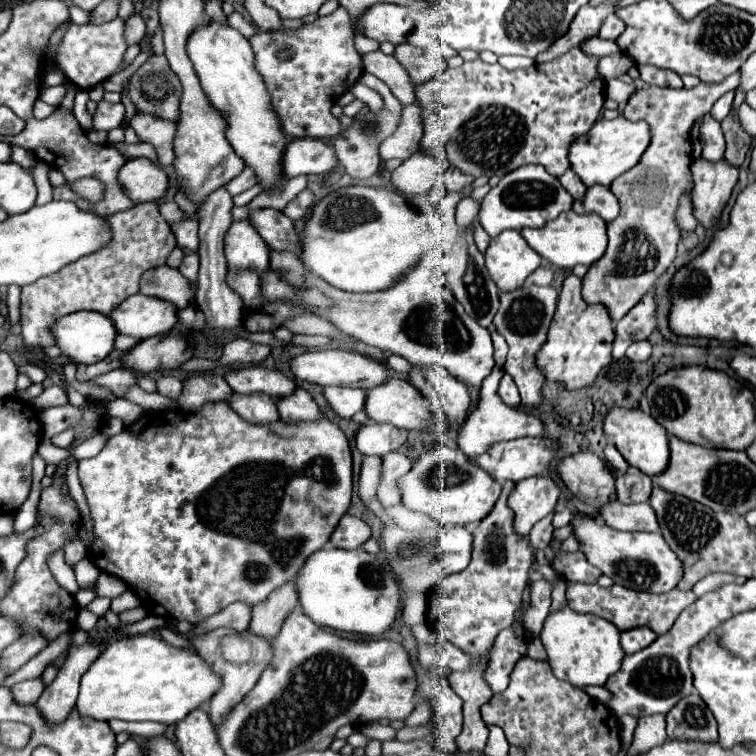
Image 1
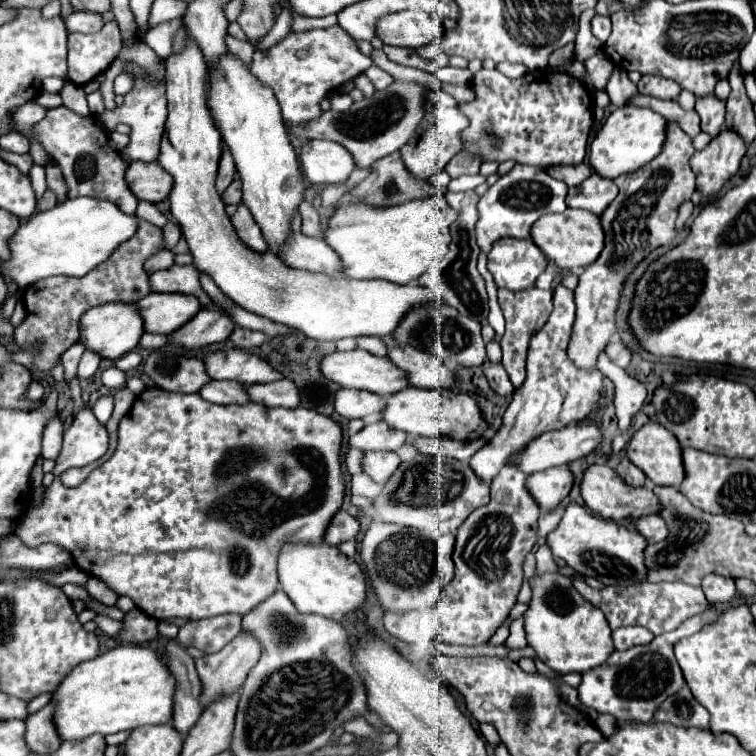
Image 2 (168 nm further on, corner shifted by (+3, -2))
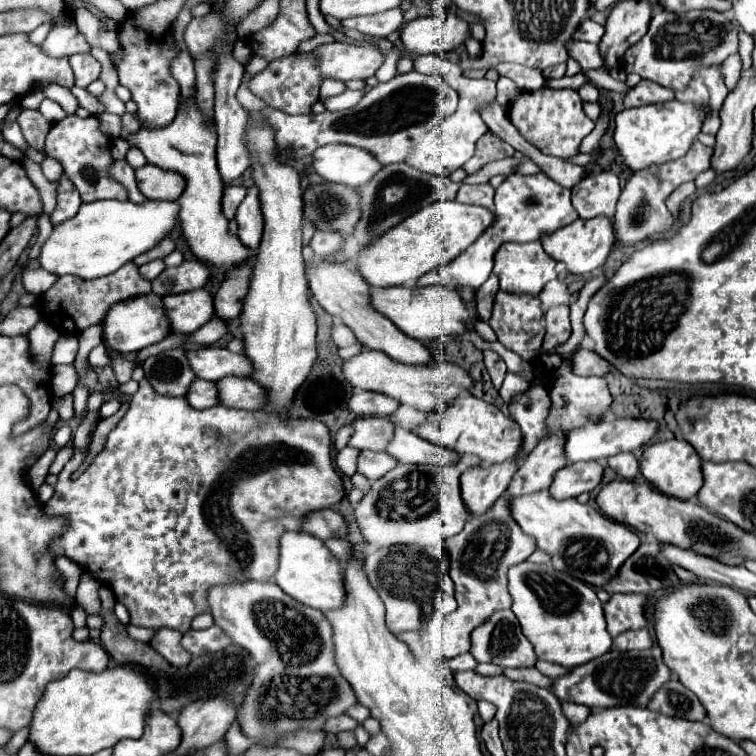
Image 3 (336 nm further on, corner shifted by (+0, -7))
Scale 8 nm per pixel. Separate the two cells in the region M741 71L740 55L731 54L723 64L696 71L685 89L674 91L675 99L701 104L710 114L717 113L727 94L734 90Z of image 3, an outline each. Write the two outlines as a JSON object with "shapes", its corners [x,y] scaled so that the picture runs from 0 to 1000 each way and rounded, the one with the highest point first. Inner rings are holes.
{"shapes":[[[[976,70],[967,71],[966,77],[959,78],[955,85],[955,95],[958,101],[959,114],[964,122],[971,119],[975,106],[979,102],[981,94],[981,79]]],[[[955,85],[921,94],[906,118],[892,120],[893,131],[927,138],[939,151],[954,146],[962,124],[964,119],[959,114]]]]}

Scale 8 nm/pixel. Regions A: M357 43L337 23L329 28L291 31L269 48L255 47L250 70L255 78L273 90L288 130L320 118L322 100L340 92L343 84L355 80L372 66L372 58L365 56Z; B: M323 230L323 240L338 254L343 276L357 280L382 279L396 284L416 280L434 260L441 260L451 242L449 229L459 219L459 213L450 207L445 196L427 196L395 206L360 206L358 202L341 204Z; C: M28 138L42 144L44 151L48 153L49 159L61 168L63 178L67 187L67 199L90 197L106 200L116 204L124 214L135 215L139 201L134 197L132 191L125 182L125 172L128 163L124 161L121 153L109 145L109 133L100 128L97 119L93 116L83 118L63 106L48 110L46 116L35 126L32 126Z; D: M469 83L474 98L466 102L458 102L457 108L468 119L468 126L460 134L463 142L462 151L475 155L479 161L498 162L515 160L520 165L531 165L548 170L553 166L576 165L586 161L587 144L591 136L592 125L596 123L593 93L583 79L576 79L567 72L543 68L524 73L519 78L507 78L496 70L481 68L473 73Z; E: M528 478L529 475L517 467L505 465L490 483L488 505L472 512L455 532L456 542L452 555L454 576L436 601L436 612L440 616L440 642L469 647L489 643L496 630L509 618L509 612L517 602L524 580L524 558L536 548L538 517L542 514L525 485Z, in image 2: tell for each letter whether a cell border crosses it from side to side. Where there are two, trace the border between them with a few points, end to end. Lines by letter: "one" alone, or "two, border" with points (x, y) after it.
A: one
B: one
C: one
D: one
E: one

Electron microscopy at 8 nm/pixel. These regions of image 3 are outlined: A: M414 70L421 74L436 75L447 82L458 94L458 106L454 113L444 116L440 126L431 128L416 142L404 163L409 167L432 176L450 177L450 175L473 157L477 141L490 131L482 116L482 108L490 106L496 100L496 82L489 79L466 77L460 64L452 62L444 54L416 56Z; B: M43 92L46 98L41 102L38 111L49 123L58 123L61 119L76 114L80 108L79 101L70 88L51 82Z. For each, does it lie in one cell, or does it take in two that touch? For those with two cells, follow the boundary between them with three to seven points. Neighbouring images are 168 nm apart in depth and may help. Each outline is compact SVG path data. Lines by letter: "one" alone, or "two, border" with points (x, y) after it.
A: one
B: two, border (46, 98), (54, 100), (68, 115)

